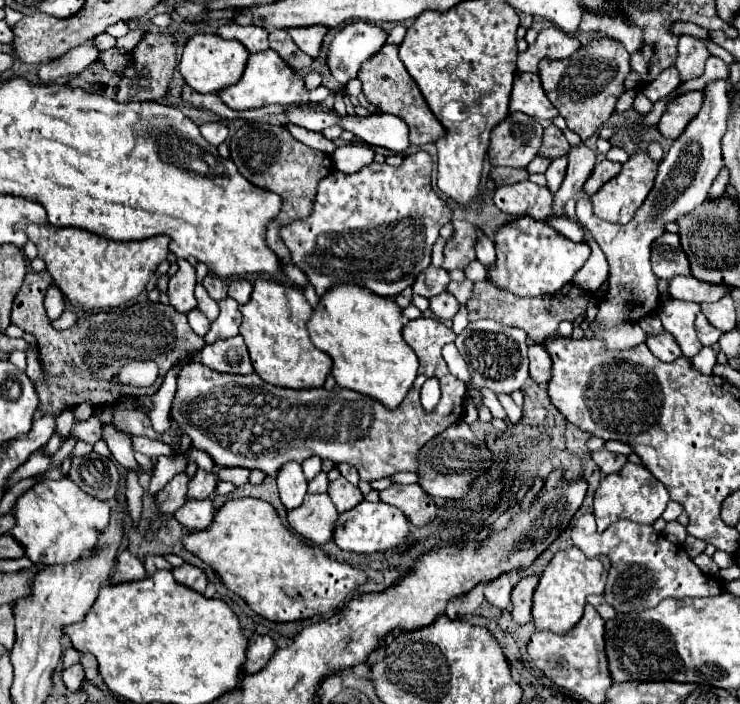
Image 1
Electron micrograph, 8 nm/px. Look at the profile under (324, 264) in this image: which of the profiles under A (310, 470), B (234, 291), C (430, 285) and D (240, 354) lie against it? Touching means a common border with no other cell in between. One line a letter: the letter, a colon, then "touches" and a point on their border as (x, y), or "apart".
A: apart
B: apart
C: touches (419, 274)
D: apart

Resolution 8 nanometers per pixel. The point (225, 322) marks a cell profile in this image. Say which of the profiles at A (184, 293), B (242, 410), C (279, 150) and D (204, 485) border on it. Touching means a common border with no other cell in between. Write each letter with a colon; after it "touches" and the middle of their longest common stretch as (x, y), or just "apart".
A: apart
B: apart
C: apart
D: apart

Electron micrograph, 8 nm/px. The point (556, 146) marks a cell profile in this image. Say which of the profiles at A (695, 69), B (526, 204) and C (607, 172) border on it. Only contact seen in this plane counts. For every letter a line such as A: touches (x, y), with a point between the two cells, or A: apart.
A: apart
B: apart
C: apart

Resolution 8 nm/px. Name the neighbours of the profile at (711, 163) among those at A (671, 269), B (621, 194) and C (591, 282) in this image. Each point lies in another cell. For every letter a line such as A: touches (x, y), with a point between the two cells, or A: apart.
A: touches (650, 256)
B: touches (635, 211)
C: touches (601, 250)

